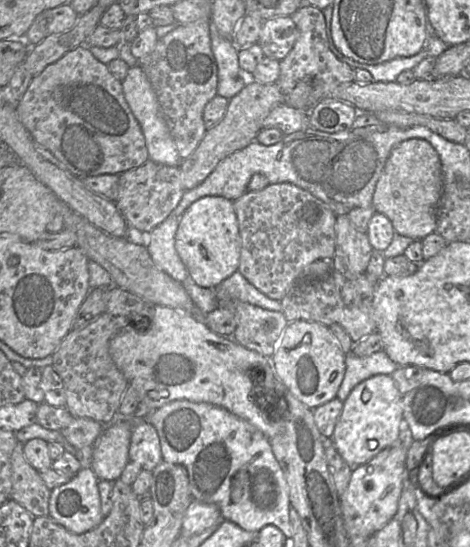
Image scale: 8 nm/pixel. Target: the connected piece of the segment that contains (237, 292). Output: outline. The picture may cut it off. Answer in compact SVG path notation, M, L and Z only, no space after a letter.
M238 271L222 281L217 287L242 302L282 312L280 301L271 299L263 294Z

